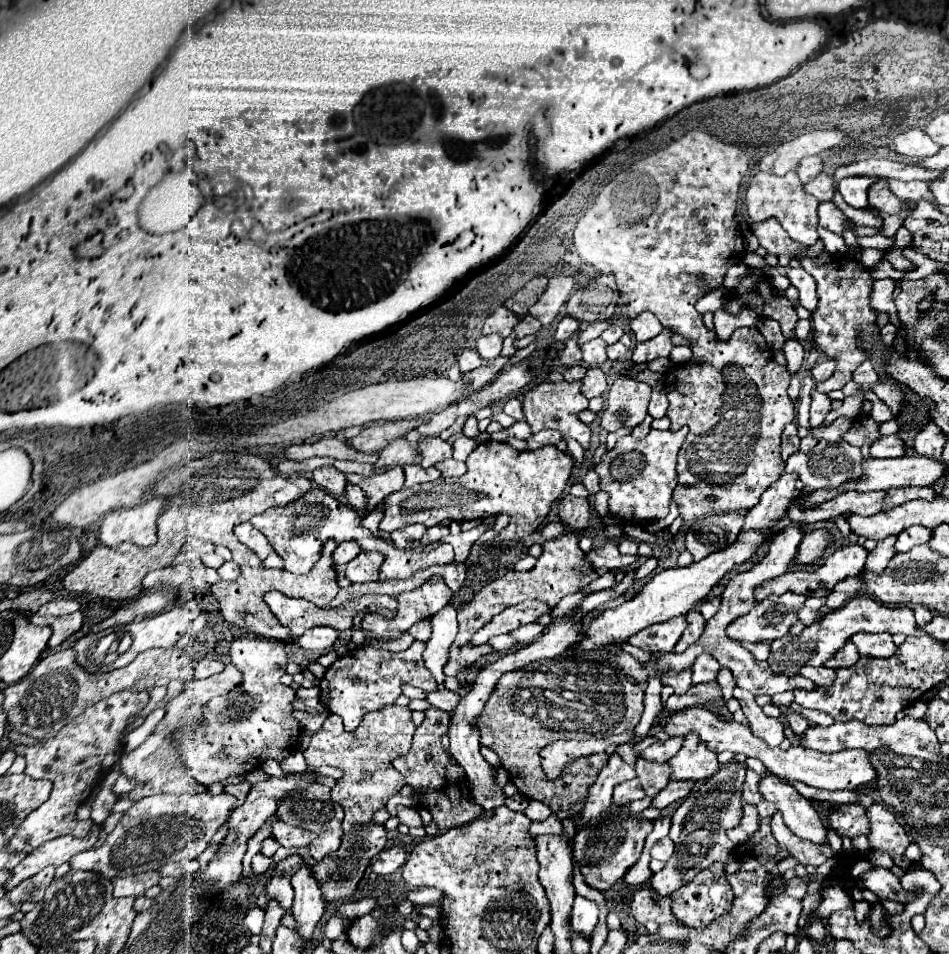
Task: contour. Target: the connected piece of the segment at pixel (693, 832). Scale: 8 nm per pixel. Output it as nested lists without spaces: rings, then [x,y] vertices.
[[[735,761],[723,765],[715,777],[709,777],[701,789],[693,789],[683,803],[675,809],[671,817],[669,837],[675,843],[673,857],[665,863],[663,871],[651,877],[651,885],[657,895],[669,895],[681,885],[693,881],[693,877],[713,861],[731,861],[735,855],[735,845],[725,837],[729,827],[737,827],[743,819],[741,791],[743,791],[743,769],[733,767]]]

